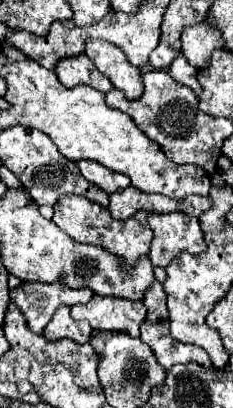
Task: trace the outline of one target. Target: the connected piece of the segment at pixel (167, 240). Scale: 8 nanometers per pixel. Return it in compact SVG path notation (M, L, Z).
M140 210L134 218L142 224L148 224L154 232L150 244L152 266L166 268L172 258L184 250L190 254L200 254L206 250L204 234L200 230L198 218L194 216L186 216L182 212L152 214Z

